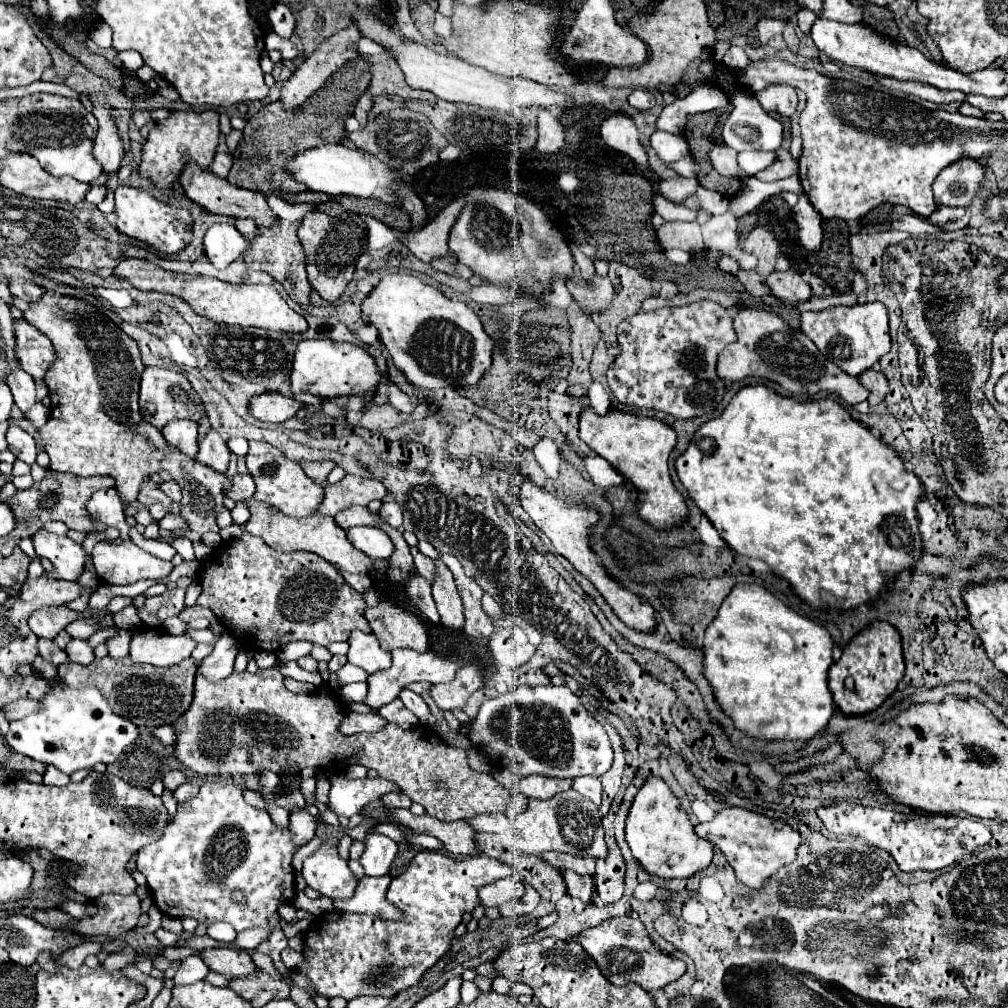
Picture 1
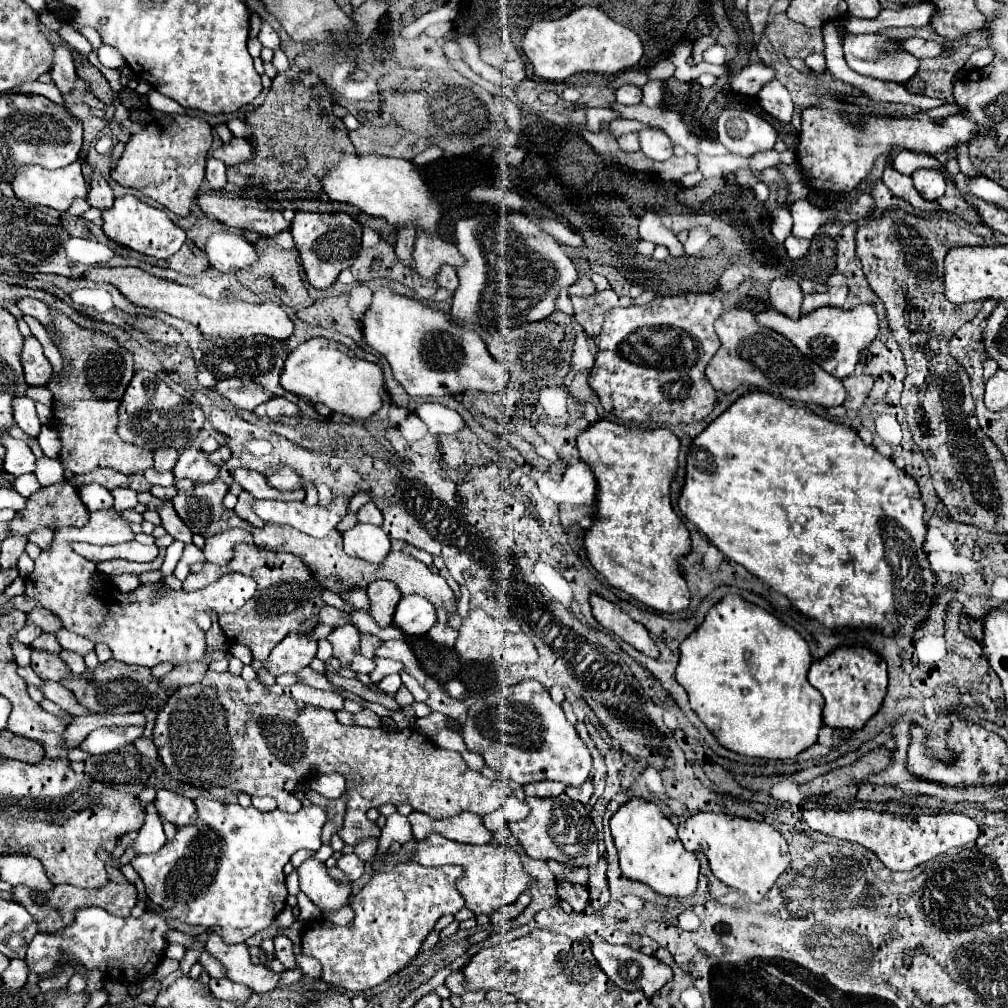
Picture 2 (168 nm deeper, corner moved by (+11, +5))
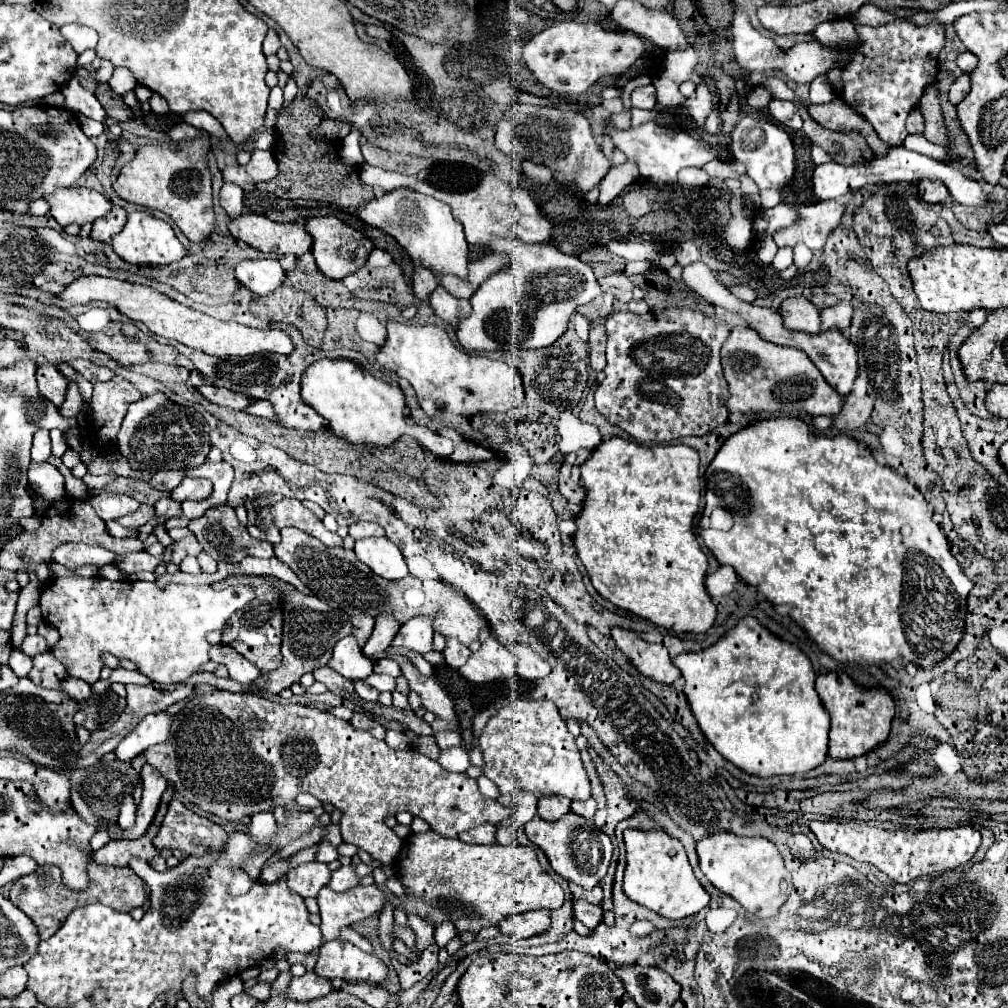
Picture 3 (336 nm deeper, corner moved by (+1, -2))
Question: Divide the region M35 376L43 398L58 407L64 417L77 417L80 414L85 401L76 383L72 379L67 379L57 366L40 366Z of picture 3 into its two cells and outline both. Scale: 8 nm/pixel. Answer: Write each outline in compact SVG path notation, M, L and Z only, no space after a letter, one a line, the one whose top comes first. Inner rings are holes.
M45 365L37 368L37 387L43 398L51 401L55 407L62 406L67 392L67 377L65 377L57 366Z
M67 379L67 392L62 402L62 406L59 407L60 413L64 417L77 417L84 405L84 399L80 395L78 387L72 379Z

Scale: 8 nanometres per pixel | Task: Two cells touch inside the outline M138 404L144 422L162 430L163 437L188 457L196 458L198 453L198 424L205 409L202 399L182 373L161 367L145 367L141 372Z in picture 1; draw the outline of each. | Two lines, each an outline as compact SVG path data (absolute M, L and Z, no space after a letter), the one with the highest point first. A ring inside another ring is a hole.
M155 366L145 367L145 370L141 372L138 404L144 422L149 422L160 430L167 422L175 418L190 419L199 424L205 412L201 397L195 393L182 373Z
M175 418L162 428L163 437L188 457L196 458L198 453L198 424L190 419Z

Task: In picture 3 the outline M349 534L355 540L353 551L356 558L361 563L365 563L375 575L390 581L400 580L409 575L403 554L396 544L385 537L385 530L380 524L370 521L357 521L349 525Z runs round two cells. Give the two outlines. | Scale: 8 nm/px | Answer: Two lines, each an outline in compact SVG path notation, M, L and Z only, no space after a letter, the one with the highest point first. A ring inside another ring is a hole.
M357 521L349 525L349 534L354 540L359 540L370 537L383 537L385 536L385 530L375 522Z
M385 536L355 540L353 551L356 558L379 577L394 581L409 575L399 547Z

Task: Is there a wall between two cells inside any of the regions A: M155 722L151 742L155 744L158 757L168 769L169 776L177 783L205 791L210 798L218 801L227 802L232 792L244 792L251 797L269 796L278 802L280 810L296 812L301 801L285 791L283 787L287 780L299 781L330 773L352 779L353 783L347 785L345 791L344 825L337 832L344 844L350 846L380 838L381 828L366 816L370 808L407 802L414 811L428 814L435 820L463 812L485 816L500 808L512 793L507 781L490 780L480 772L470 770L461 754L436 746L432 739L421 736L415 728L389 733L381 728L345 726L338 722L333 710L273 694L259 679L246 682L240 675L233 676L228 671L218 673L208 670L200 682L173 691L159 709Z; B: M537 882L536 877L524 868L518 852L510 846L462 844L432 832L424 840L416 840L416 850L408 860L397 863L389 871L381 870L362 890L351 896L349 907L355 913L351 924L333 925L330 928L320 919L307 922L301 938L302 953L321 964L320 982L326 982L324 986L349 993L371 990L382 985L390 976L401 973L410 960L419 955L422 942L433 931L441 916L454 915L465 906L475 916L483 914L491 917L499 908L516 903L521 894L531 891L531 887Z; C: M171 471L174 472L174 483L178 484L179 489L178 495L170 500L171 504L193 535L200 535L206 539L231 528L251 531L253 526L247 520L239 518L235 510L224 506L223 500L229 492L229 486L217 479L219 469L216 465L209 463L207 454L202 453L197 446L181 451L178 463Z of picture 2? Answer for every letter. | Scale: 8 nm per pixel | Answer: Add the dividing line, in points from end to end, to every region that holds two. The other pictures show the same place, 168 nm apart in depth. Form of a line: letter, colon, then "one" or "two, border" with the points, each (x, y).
A: one
B: two, border (409, 859), (426, 866), (456, 864), (461, 872), (455, 882), (455, 888), (464, 905)
C: two, border (216, 479), (204, 483), (193, 483), (184, 479), (177, 483)

